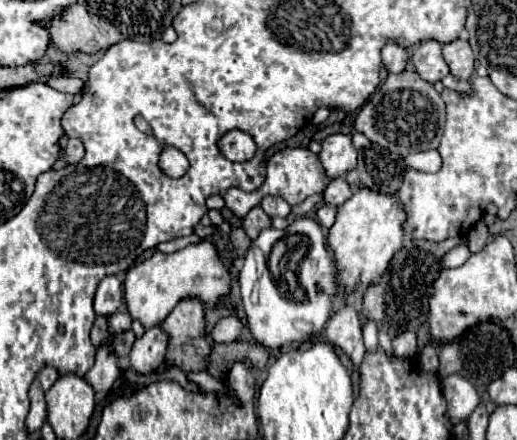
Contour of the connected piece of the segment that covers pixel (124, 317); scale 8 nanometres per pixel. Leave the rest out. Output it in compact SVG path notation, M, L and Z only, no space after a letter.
M116 312L112 316L108 316L108 324L110 324L110 332L116 334L116 332L124 332L130 328L132 324L132 318L128 312Z

